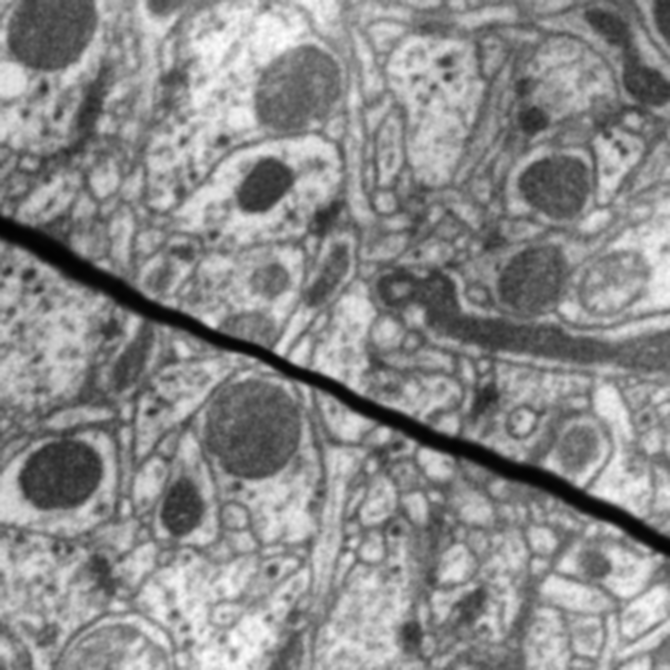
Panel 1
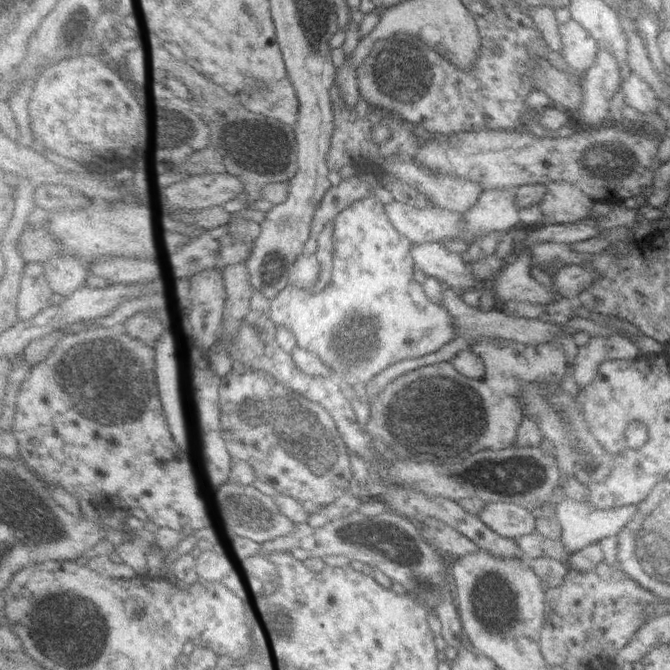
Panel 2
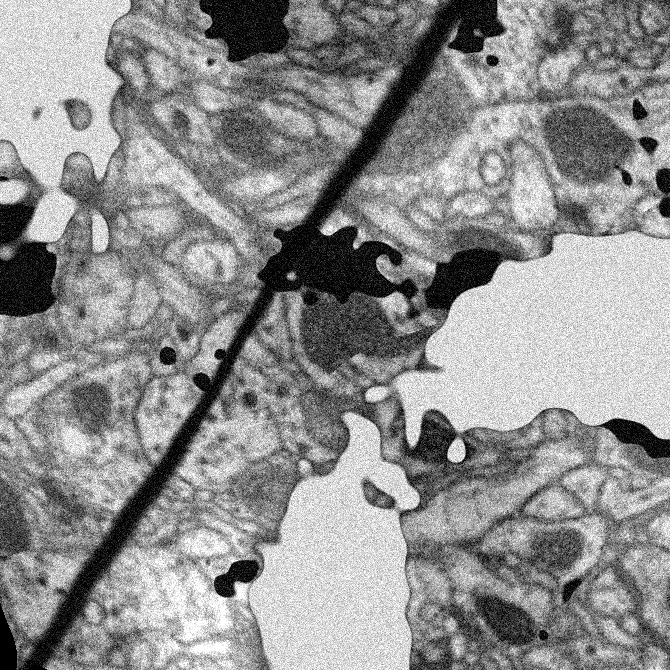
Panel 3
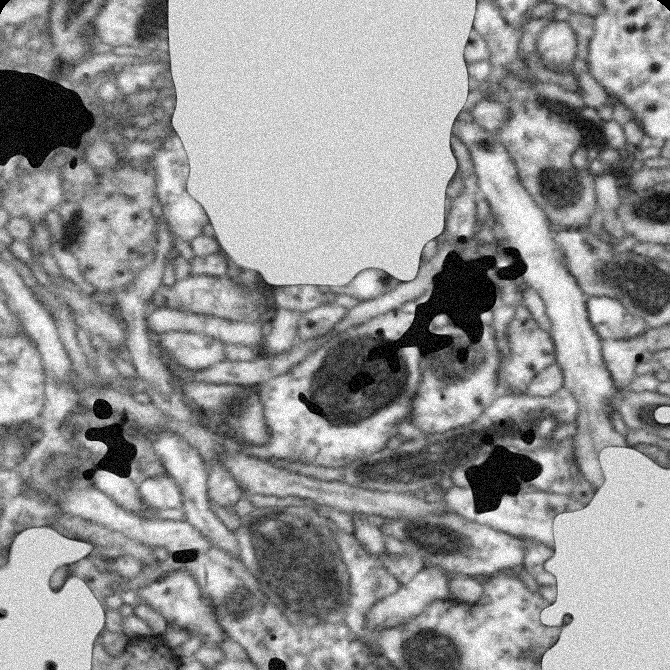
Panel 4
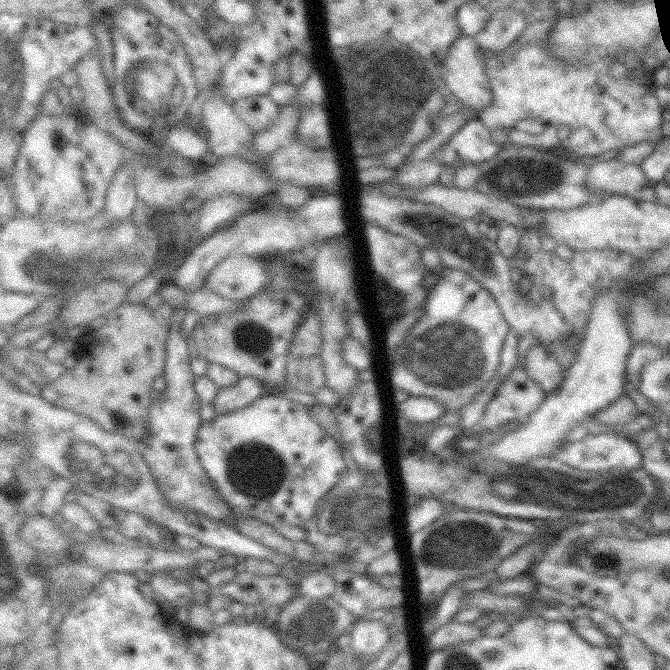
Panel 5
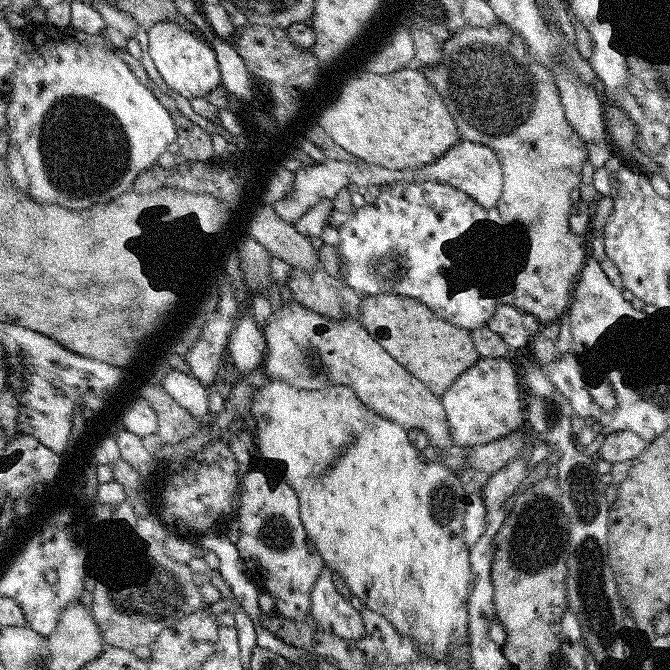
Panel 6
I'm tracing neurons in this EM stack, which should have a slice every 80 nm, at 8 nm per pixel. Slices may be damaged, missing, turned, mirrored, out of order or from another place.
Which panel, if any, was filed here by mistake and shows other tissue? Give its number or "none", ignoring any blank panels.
6

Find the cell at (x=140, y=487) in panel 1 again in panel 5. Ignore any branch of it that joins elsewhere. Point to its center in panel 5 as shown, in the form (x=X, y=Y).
(x=599, y=453)

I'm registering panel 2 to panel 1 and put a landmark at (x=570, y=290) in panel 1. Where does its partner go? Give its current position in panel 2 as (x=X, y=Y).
(x=264, y=120)

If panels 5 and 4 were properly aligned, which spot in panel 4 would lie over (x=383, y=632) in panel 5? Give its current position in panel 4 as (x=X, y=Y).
(x=485, y=64)

